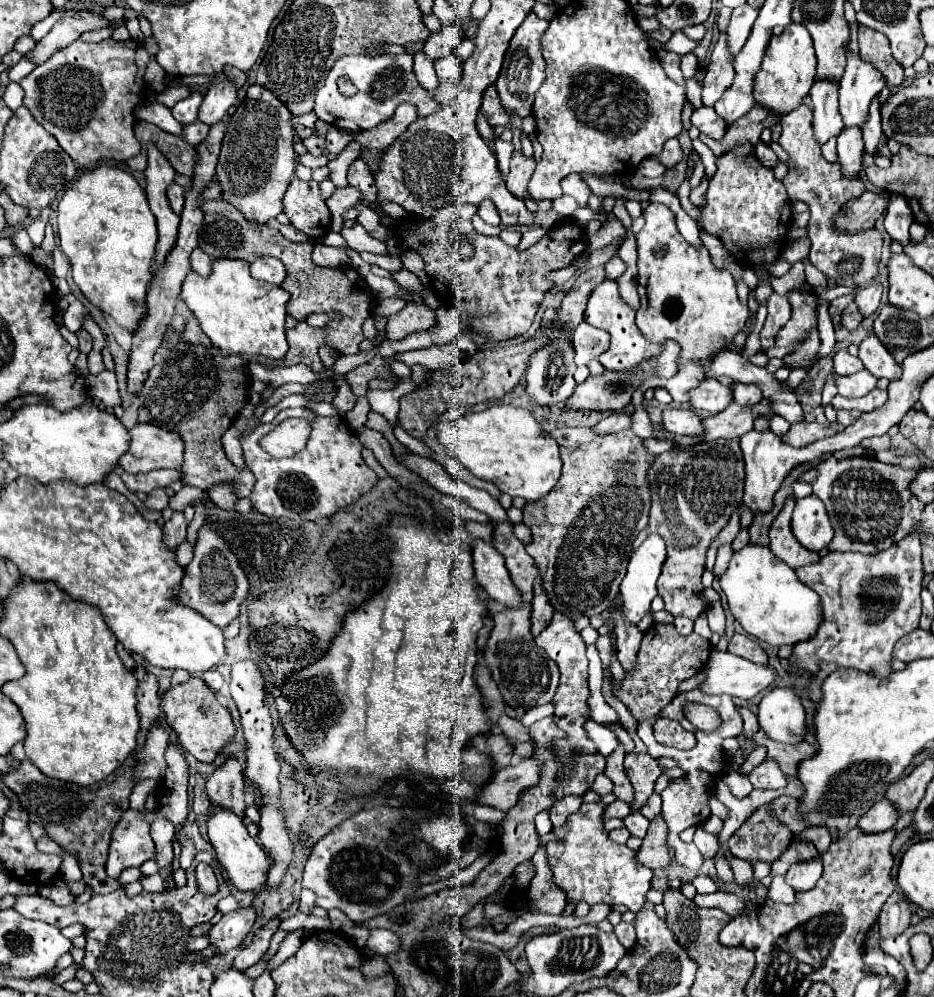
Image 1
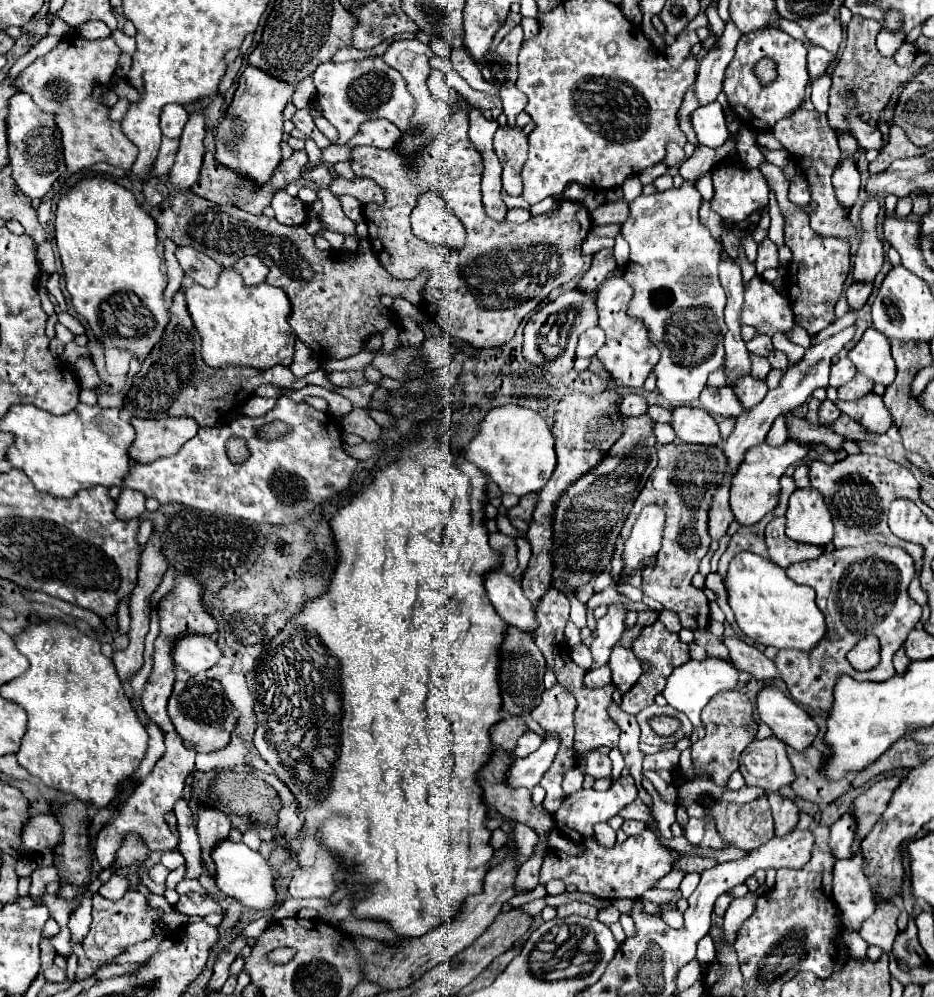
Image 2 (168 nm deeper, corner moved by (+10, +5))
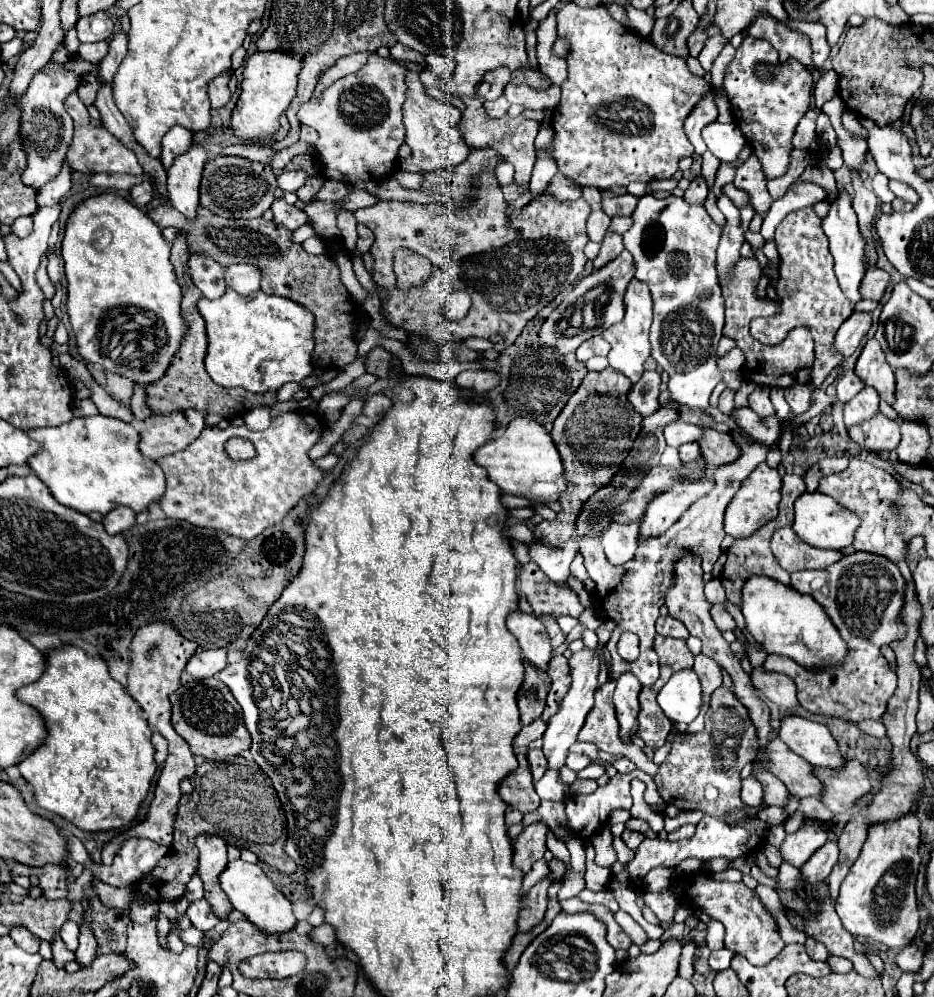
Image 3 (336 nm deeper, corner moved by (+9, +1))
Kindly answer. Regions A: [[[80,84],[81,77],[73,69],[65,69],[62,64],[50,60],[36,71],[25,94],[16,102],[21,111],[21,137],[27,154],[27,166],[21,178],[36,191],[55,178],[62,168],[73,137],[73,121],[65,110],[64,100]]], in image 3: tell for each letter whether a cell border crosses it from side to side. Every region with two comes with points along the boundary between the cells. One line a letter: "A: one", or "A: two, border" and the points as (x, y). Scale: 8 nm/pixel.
A: one

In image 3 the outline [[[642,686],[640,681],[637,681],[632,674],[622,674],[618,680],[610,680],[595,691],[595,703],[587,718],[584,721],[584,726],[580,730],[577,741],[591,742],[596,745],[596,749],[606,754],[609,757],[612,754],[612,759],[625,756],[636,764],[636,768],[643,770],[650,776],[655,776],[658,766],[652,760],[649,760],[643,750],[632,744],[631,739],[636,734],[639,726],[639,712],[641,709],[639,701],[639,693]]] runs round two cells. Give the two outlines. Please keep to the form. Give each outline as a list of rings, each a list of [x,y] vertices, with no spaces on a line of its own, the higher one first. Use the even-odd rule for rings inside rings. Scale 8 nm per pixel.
[[[622,674],[615,680],[615,690],[613,693],[613,703],[617,723],[619,725],[620,741],[625,745],[631,743],[632,736],[636,734],[639,726],[639,712],[641,709],[639,693],[642,686],[632,674]]]
[[[608,679],[601,688],[595,691],[594,707],[587,714],[577,741],[591,742],[606,756],[609,757],[612,754],[612,759],[625,756],[630,762],[636,764],[637,769],[653,777],[659,770],[658,766],[647,758],[640,747],[632,743],[625,745],[620,741],[619,725],[613,703],[614,690],[615,681]]]

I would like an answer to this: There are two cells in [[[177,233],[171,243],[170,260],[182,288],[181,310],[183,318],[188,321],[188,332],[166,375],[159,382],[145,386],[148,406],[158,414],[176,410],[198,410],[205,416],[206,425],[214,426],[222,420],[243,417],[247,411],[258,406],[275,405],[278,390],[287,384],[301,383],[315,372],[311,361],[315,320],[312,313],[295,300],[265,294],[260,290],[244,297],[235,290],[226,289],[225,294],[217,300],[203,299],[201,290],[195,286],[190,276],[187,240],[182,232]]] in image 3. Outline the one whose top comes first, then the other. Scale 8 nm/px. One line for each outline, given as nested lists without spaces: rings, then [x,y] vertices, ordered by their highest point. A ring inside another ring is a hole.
[[[178,231],[176,238],[171,243],[170,260],[175,268],[178,283],[182,288],[181,310],[185,320],[188,321],[188,332],[181,343],[179,354],[172,359],[171,366],[165,376],[159,382],[145,386],[148,406],[158,414],[168,414],[176,410],[194,409],[205,416],[207,426],[218,425],[222,420],[232,420],[235,417],[243,417],[249,410],[258,406],[275,405],[276,393],[254,394],[247,393],[244,389],[224,389],[218,386],[208,375],[205,367],[207,354],[206,321],[198,310],[198,301],[203,299],[203,294],[192,282],[189,272],[190,252],[187,240]]]
[[[226,289],[225,294],[217,300],[200,299],[197,307],[206,321],[206,371],[218,386],[224,389],[244,389],[245,392],[254,394],[276,393],[287,384],[301,383],[315,372],[311,361],[315,319],[299,302],[265,294],[260,290],[244,297],[235,290]]]

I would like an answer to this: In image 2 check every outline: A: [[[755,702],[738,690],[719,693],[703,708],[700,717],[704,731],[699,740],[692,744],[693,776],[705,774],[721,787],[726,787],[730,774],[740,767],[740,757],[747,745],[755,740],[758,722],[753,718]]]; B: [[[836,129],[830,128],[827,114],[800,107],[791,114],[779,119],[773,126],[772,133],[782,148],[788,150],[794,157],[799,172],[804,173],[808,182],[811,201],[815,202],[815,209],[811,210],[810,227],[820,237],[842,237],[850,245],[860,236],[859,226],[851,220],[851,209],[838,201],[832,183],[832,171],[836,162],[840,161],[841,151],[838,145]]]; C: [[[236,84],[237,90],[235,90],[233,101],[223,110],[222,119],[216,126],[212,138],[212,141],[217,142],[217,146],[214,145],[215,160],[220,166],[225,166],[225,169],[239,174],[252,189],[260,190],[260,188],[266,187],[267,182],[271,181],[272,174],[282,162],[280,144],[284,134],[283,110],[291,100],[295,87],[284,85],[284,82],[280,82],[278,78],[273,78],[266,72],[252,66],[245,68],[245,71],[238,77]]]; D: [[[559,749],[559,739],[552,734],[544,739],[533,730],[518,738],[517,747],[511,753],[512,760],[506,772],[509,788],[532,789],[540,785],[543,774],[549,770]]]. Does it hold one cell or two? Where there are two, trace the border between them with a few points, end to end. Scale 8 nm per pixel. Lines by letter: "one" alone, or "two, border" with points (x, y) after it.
A: one
B: one
C: one
D: two, border (543, 739), (535, 751), (531, 751), (522, 757), (513, 756)

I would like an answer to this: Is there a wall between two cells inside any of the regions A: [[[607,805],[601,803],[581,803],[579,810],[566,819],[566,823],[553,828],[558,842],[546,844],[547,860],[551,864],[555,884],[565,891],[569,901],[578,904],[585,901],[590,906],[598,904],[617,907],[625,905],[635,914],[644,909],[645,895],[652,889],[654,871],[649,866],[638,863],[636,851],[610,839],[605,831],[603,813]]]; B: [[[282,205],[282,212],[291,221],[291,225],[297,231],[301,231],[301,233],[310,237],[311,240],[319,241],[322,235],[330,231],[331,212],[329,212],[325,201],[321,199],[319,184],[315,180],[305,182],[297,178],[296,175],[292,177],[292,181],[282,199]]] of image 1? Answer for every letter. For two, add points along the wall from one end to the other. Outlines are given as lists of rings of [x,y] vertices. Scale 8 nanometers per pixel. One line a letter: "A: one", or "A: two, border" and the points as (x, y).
A: one
B: one

